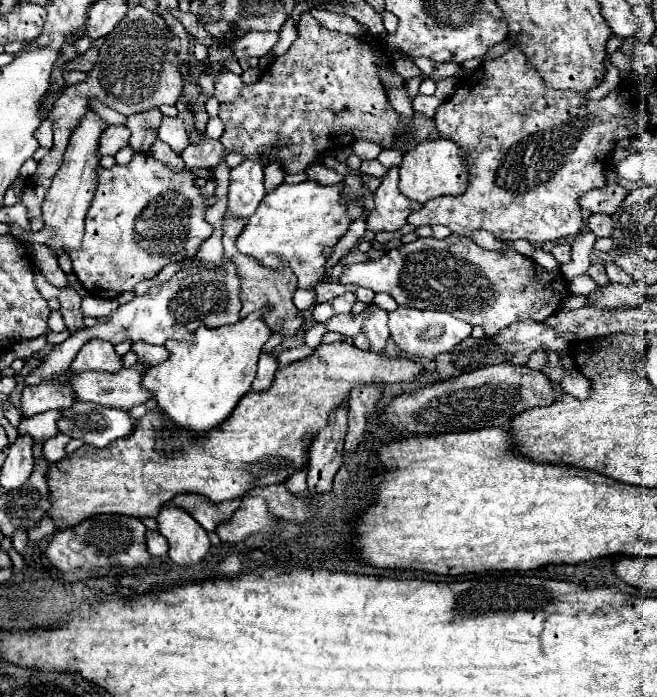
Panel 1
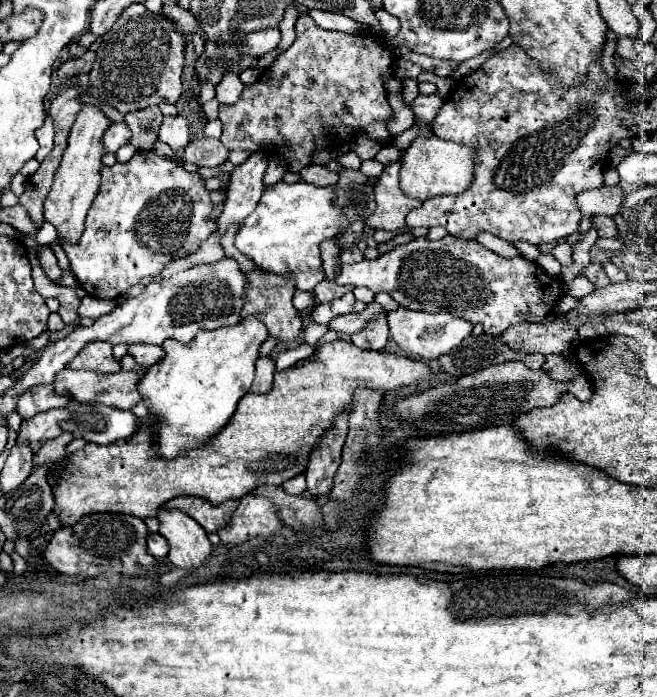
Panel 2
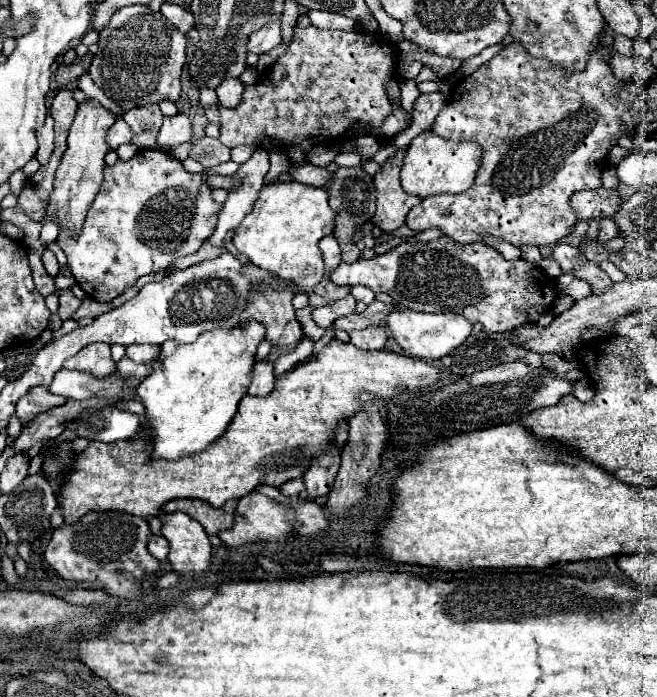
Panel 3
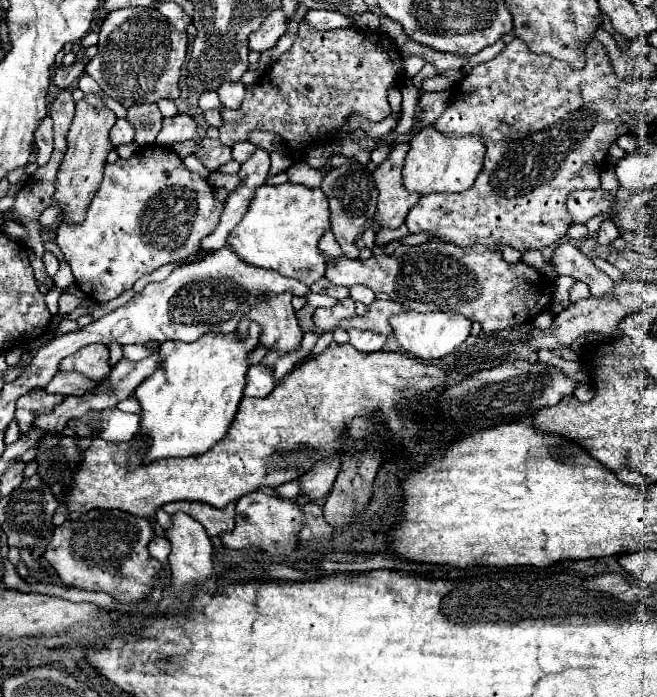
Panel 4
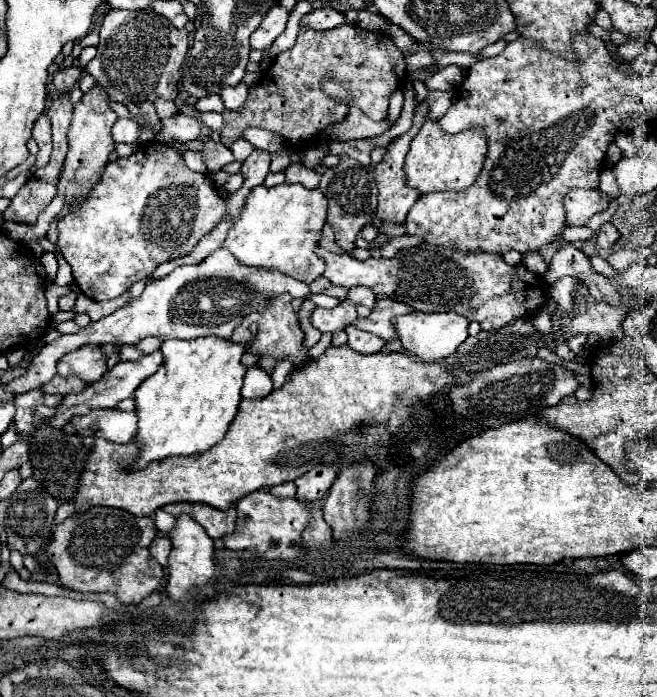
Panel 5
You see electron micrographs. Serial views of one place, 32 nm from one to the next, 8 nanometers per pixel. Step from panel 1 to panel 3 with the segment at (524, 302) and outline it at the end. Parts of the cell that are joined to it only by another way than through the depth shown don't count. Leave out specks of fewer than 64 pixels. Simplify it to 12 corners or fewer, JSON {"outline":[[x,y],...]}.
{"outline":[[400,244],[328,276],[484,332],[536,322],[556,278],[486,244]]}

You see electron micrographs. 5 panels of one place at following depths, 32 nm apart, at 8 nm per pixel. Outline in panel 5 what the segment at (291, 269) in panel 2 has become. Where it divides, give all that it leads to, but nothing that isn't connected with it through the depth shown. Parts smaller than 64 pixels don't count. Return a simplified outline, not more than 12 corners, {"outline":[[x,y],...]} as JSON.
{"outline":[[302,184],[256,186],[222,248],[312,284],[328,202]]}

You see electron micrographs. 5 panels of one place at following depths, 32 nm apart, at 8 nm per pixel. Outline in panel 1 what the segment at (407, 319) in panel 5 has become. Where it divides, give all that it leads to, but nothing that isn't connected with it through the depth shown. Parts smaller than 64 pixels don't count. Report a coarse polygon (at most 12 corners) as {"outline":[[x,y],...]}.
{"outline":[[398,306],[390,338],[434,360],[472,332],[448,312]]}

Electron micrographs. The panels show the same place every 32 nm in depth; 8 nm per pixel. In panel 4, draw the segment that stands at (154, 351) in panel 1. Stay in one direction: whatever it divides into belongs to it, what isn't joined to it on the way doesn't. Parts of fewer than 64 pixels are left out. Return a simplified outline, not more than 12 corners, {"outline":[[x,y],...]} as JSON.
{"outline":[[124,346],[124,358],[142,360],[152,352],[144,346]]}

